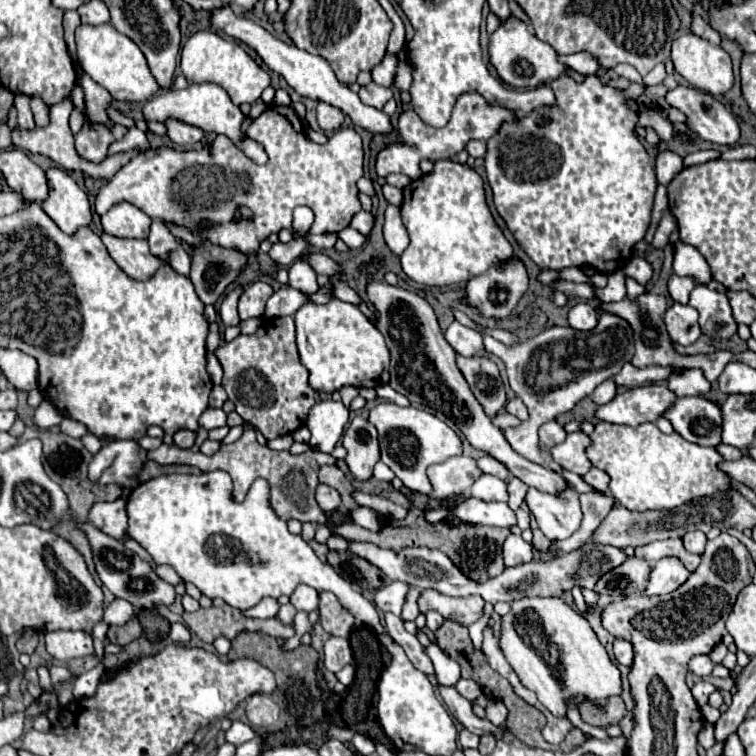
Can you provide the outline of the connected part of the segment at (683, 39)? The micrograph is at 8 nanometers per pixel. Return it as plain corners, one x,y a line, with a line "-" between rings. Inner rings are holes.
696,34
678,36
672,42
670,58
674,62
676,72
680,76
684,76
688,80
688,84
694,86
700,92
706,92
706,94
712,94
712,96
722,96
734,84
734,72
732,72
732,62
730,62
728,52
724,52
720,46
714,46
714,44
706,42
706,40
702,40

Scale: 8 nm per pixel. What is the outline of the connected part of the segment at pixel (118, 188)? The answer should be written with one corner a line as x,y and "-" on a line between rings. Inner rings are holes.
268,106
246,130
246,134
258,142
262,142
268,162
264,166
254,164
248,156
244,156
226,136
216,136
212,144
206,144
202,150
174,150
174,148
150,148
136,158
132,158
118,174
100,188
94,208
98,214
108,212
112,206
120,202
130,202
148,214
152,220
162,220
166,224
176,224
192,230
200,238
210,238
216,246
226,246
228,250
242,250
242,254
256,254
262,240
270,234
278,234
282,228
294,232
292,228
292,212
296,206
308,206
314,212
314,222
308,228
308,236
312,234
326,234
326,232
340,232
346,228
356,212
362,210
358,200
356,182
362,176
362,160
364,150
360,146
362,138
354,132
354,128
338,130
330,136
328,144
320,146
314,144
304,128
300,118
290,106
-
240,208
248,208
252,212
252,220
246,220
240,214

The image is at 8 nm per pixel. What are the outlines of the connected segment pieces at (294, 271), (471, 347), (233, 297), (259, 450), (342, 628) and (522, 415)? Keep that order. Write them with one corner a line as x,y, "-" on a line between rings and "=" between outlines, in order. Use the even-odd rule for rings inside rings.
296,260
296,262
290,266
288,274
290,274
290,286
292,286
292,288
298,288
298,290
302,290
302,292
314,292
314,290
318,288
314,270
312,270
306,262
302,262
302,260
=
452,322
446,330
446,340
448,344
462,356
474,356
482,352
482,334
478,330
472,330
468,326
462,326
460,322
=
236,288
234,292
230,292
222,306
220,306
220,318
224,322
224,326
238,326
240,324
240,318
238,318
238,310
236,310
236,302
238,302
238,296
240,296
242,288
=
246,428
240,440
234,444
222,444
220,450
212,456
204,456
202,452
192,452
178,446
162,444
158,448
158,464
190,464
198,466
202,472
224,470
230,474
234,482
232,492
246,492
254,478
266,478
270,482
270,506
282,520
298,520
298,522
312,522
312,524
328,524
326,514
318,508
316,502
316,486
318,486
318,468
322,464
336,464
336,458
330,454
308,450
304,454
290,454
290,452
276,452
268,446
260,446
256,442
256,430
=
330,592
320,594
320,624
332,636
346,636
354,626
354,616
=
514,398
514,400
510,400
510,402
506,404
506,410
508,410
510,414
518,416
520,420
526,420
526,418
528,418
528,410
526,410
526,406
524,406
524,402
522,402
520,398

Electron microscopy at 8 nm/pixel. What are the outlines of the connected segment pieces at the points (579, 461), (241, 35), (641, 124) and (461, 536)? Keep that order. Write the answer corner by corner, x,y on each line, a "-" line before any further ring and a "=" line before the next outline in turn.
572,432
562,444
552,448
552,458
566,470
584,476
592,464
586,458
586,446
590,446
590,436
584,432
=
220,6
210,10
210,18
208,24
212,30
222,30
224,34
248,44
252,50
256,50
256,54
264,60
264,64
278,72
300,96
310,98
310,100
318,100
318,102
326,102
330,106
336,106
338,110
342,110
346,116
350,116
354,126
360,126
364,130
368,130
370,134
382,134
388,136
392,132
392,124
390,124
390,116
384,114
382,110
376,110
372,106
364,106
358,98
358,94
354,94
346,84
338,82
332,66
322,58
322,56
314,56
308,54
300,48
296,48
294,44
284,44
282,40
274,38
268,30
264,30
262,26
258,26
256,22
244,18
244,16
236,16
228,6
=
638,112
638,126
636,128
652,128
662,142
672,142
674,126
672,122
660,112
=
384,490
378,496
382,496
386,500
392,500
394,504
404,506
408,510
406,518
402,518
402,520
388,518
388,520
384,520
384,526
378,532
364,530
356,524
342,524
342,526
336,528
336,532
346,540
372,542
372,544
382,546
382,548
392,548
392,544
424,544
428,548
442,550
454,562
454,566
458,566
474,582
484,582
484,580
490,580
490,578
502,574
502,570
504,570
502,544
510,536
508,528
492,528
492,526
478,526
478,524
466,524
466,522
454,524
454,520
456,520
454,514
450,514
444,520
432,524
424,518
424,510
416,510
398,490

